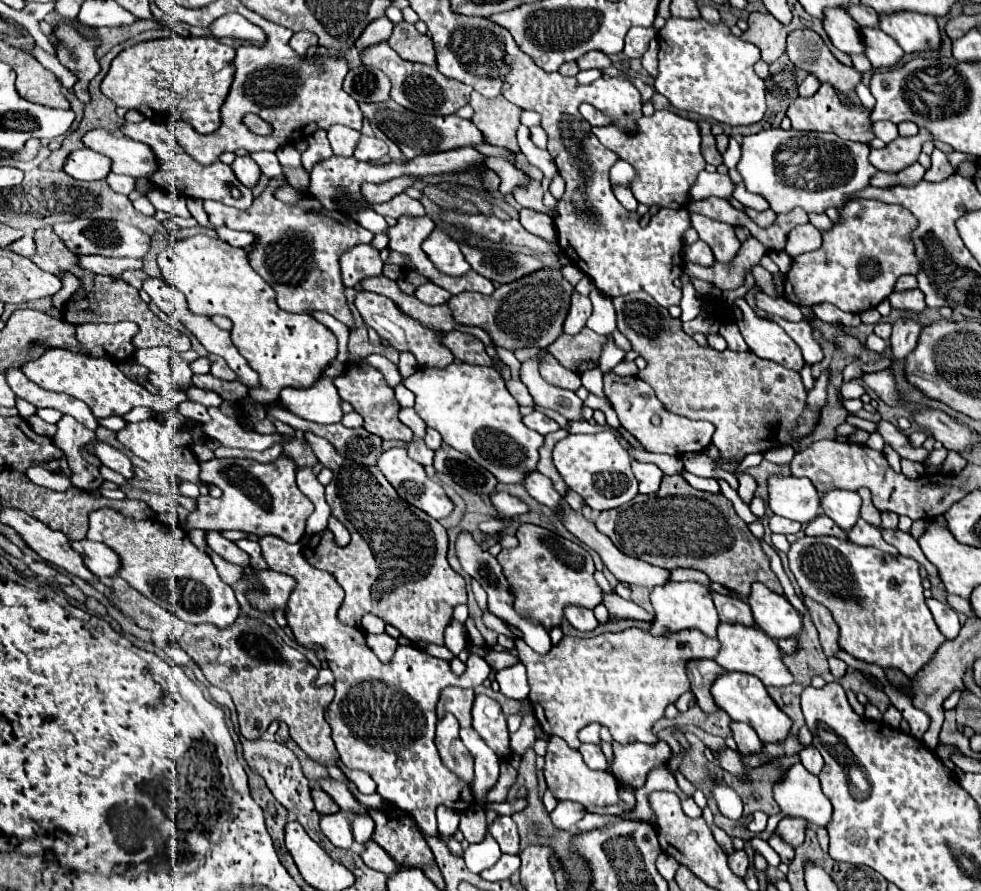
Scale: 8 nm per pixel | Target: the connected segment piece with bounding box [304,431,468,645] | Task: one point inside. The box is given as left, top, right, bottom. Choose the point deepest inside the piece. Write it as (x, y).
(395, 566)

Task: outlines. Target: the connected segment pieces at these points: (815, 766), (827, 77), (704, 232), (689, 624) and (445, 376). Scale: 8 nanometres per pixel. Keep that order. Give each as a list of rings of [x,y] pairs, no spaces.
[[[808,745],[806,749],[800,751],[800,761],[802,761],[802,765],[804,765],[812,775],[818,775],[818,773],[822,771],[822,767],[824,767],[824,759],[822,759],[820,751],[818,751],[816,747],[812,747],[812,745]]]
[[[810,29],[792,31],[788,35],[786,53],[796,67],[816,75],[822,83],[830,83],[842,95],[850,95],[850,91],[860,83],[860,73],[854,67],[842,65]]]
[[[690,213],[690,227],[696,229],[698,237],[710,245],[716,261],[720,263],[732,261],[740,249],[740,241],[734,235],[734,227],[722,221],[714,221],[710,217]]]
[[[666,583],[662,587],[654,587],[650,593],[652,607],[656,611],[656,621],[650,625],[650,635],[664,635],[682,629],[698,629],[708,637],[716,637],[716,627],[720,623],[716,607],[712,603],[712,593],[708,585],[702,583]]]
[[[450,363],[444,369],[420,367],[402,383],[416,395],[414,411],[420,419],[436,429],[444,443],[470,455],[500,483],[522,483],[524,475],[536,469],[538,447],[544,443],[544,437],[520,421],[518,403],[494,367],[464,363]]]

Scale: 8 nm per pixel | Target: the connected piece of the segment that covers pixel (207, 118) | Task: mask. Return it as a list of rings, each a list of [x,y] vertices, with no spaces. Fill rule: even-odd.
[[[168,37],[156,41],[144,41],[124,49],[114,61],[102,81],[102,93],[112,99],[118,107],[128,107],[140,111],[152,121],[164,122],[164,114],[178,115],[182,121],[190,123],[198,133],[212,133],[220,125],[220,107],[230,91],[234,79],[234,49],[218,43],[212,37]]]

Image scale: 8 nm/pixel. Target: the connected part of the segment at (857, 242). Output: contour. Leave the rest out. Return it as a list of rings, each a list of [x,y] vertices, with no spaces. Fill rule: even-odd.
[[[856,199],[846,203],[840,209],[840,219],[828,231],[822,231],[822,247],[812,253],[798,255],[792,261],[792,269],[786,273],[784,281],[784,297],[796,305],[806,307],[828,301],[848,313],[862,313],[866,309],[876,307],[894,291],[894,283],[900,275],[916,275],[920,271],[920,263],[914,253],[914,243],[910,239],[916,225],[918,223],[914,215],[904,207],[886,205],[876,199]]]

